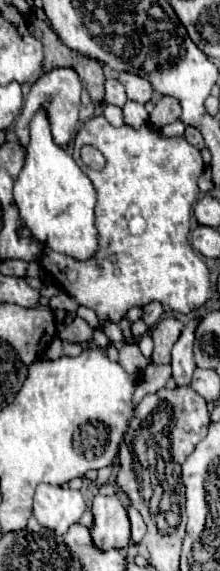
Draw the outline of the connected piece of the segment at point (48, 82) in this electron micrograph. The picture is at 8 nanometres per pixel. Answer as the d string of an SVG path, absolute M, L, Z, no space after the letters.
M54 68L50 72L44 72L30 88L22 114L16 120L16 136L20 140L22 146L28 146L30 140L30 120L32 116L42 108L46 110L48 122L50 122L50 130L52 130L52 138L58 146L66 148L68 142L76 136L78 130L78 108L80 108L80 92L82 92L82 84L78 74L72 68Z

